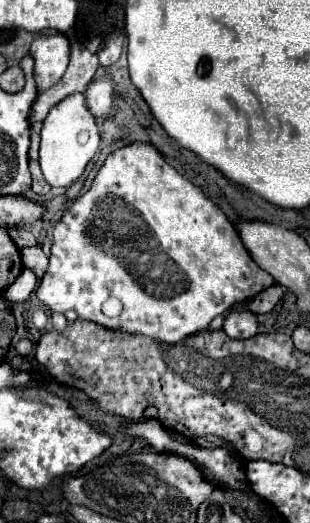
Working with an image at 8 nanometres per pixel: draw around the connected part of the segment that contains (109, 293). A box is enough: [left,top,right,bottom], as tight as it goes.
[36,143,274,343]

